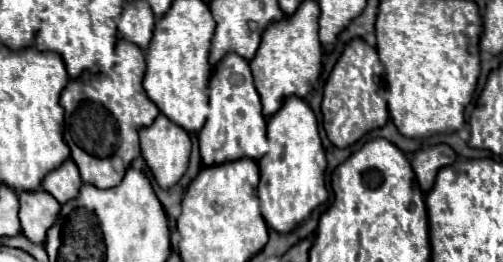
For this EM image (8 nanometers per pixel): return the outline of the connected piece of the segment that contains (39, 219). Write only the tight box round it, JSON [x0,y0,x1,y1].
[19,191,59,245]

